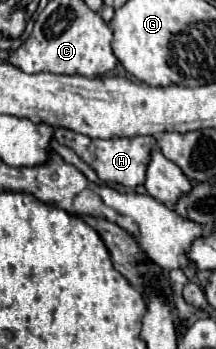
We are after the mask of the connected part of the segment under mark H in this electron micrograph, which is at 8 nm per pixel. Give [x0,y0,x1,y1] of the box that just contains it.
[55,129,155,189]

